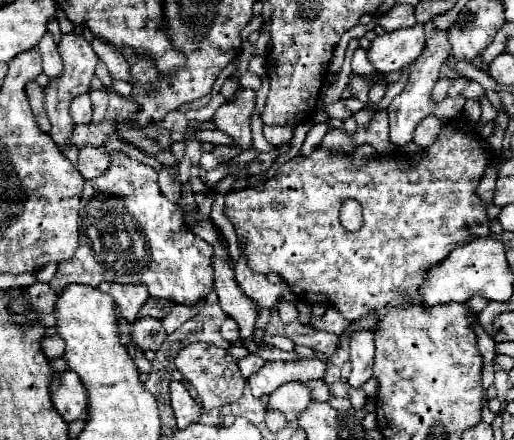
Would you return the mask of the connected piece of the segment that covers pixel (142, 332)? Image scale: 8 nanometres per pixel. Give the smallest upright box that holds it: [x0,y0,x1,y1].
[131,317,165,351]

